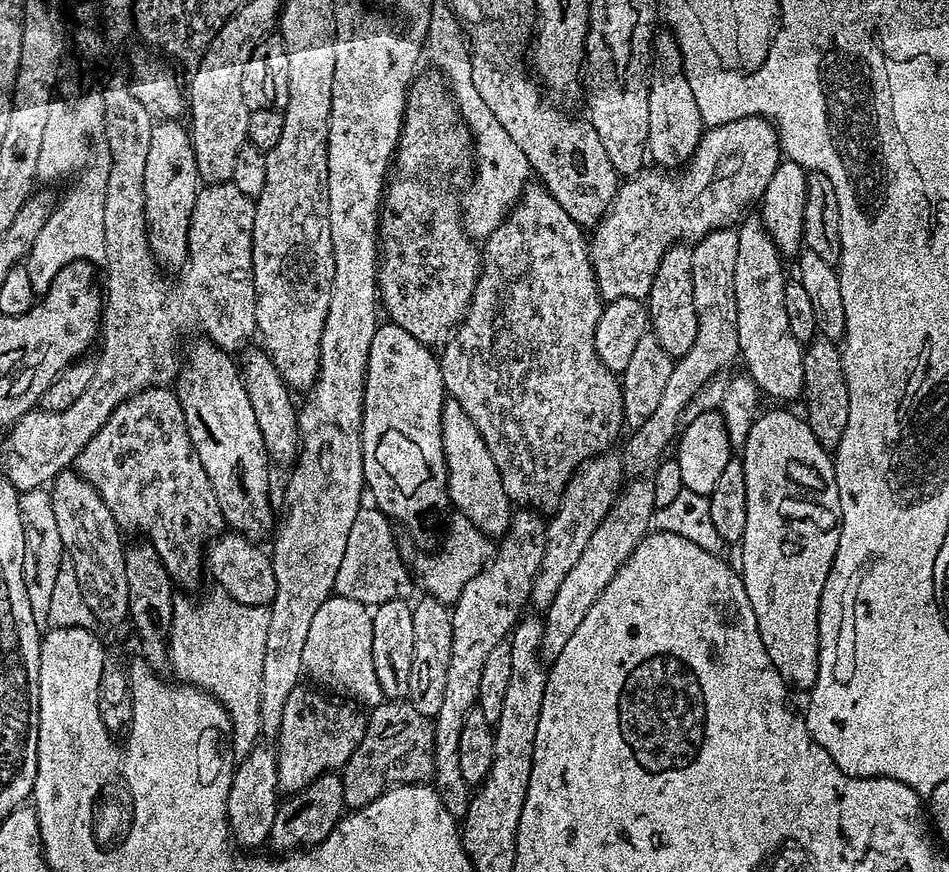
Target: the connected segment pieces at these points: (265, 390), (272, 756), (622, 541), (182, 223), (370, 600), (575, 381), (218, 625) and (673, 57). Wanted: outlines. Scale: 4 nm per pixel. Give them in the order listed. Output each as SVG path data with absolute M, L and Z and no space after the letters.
M263 347L243 349L244 361L238 367L244 377L246 394L250 398L250 407L254 410L254 419L258 422L258 430L262 430L264 449L268 451L269 461L291 465L300 451L300 418L297 405L292 405L293 393L289 385L278 374L271 356Z
M258 742L235 765L230 782L230 794L226 798L226 814L231 839L241 849L260 850L268 844L270 826L274 826L274 814L278 807L278 762L276 749L271 743Z
M648 478L631 479L622 489L617 501L613 504L608 516L593 537L586 544L586 549L578 558L577 565L566 574L565 581L558 588L554 601L544 612L543 636L540 639L541 657L548 662L556 660L571 635L578 630L579 623L585 618L590 606L601 596L602 590L617 573L626 558L633 553L642 540L651 531L656 510L653 481Z
M156 120L150 130L150 151L146 154L144 217L148 223L148 249L157 264L169 264L176 270L188 259L190 222L200 183L187 127L180 120Z
M372 504L361 505L346 542L345 557L335 579L335 593L341 599L354 600L374 608L390 600L411 599L416 591L416 582L411 569L402 558L394 536L393 523L383 511Z
M536 182L529 183L520 193L520 199L512 205L508 215L504 217L504 221L483 241L480 277L468 312L447 344L443 345L438 356L445 393L456 400L462 406L464 413L474 422L474 426L478 426L478 434L482 434L482 442L486 442L490 450L490 458L494 458L494 466L498 466L498 474L502 478L502 486L506 490L508 499L515 503L517 500L520 503L517 505L527 506L544 514L551 513L560 505L560 499L564 496L564 487L572 481L572 475L577 468L587 460L591 460L593 456L609 451L613 447L612 443L616 439L617 441L621 439L620 428L625 427L625 422L620 376L599 360L594 346L594 334L598 330L599 316L605 305L605 301L600 298L595 271L592 269L589 237L585 229L576 224L574 218L570 218L570 214L566 214L566 210L558 206L558 202L554 202L547 188Z
M213 590L209 596L204 596L201 600L177 595L172 601L172 625L166 633L171 671L176 671L181 681L209 692L228 711L230 722L238 722L238 734L242 732L242 726L248 726L248 732L252 730L252 734L262 734L262 658L266 658L266 630L269 626L270 614L267 607L243 604L219 590Z
M668 30L657 31L652 38L652 73L650 74L650 134L648 150L651 159L661 169L679 170L692 159L698 142L703 138L706 125L698 114L698 101L690 90L683 68L682 50Z

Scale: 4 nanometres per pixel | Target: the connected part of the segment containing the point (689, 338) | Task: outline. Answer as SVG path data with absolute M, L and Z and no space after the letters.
M687 243L675 244L666 254L662 254L662 262L658 262L658 274L654 274L654 282L650 286L650 294L646 298L650 330L658 338L662 350L674 358L679 358L694 346L694 338L698 338L698 314L694 310L694 270L692 269L692 248Z

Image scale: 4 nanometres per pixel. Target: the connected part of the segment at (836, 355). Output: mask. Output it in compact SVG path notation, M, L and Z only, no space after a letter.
M818 336L805 347L803 378L802 402L806 404L805 420L811 433L824 448L835 449L840 443L843 431L846 430L849 413L849 390L846 387L843 353L835 341Z

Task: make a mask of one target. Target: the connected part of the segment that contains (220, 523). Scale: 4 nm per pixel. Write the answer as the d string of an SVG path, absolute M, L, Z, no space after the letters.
M153 386L135 392L119 404L106 422L74 461L75 471L98 490L102 502L114 514L117 526L125 533L140 531L145 541L158 550L158 558L166 566L177 585L188 584L200 576L206 564L206 545L225 531L224 515L218 506L214 486L198 462L198 454L186 430L180 399L168 386Z

